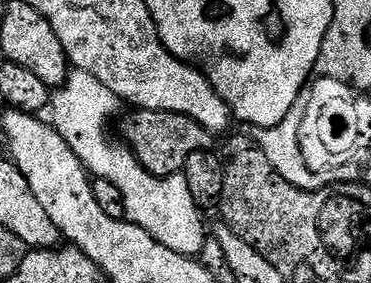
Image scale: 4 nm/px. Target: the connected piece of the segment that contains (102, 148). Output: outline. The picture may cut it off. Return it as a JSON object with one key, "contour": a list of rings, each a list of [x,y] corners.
{"contour":[[[72,68],[67,75],[67,82],[54,90],[51,95],[51,103],[49,106],[50,120],[55,126],[55,130],[61,135],[61,139],[65,139],[65,143],[69,143],[69,147],[77,159],[81,159],[83,168],[87,170],[92,178],[101,178],[113,183],[121,195],[124,197],[124,211],[126,220],[132,221],[137,227],[141,227],[149,235],[153,235],[153,239],[157,239],[157,243],[161,243],[165,247],[169,247],[169,251],[177,251],[177,255],[185,255],[186,257],[198,258],[203,252],[203,245],[209,240],[209,233],[203,230],[203,217],[201,214],[201,206],[193,199],[193,195],[189,192],[189,183],[181,175],[173,177],[155,177],[149,171],[145,171],[145,167],[135,158],[135,154],[131,152],[126,144],[118,145],[115,141],[107,141],[107,124],[111,121],[111,116],[121,108],[121,102],[117,95],[113,95],[113,91],[109,91],[109,87],[105,87],[105,83],[101,83],[101,79],[97,79],[97,75],[89,75],[89,71],[81,71]]]}

